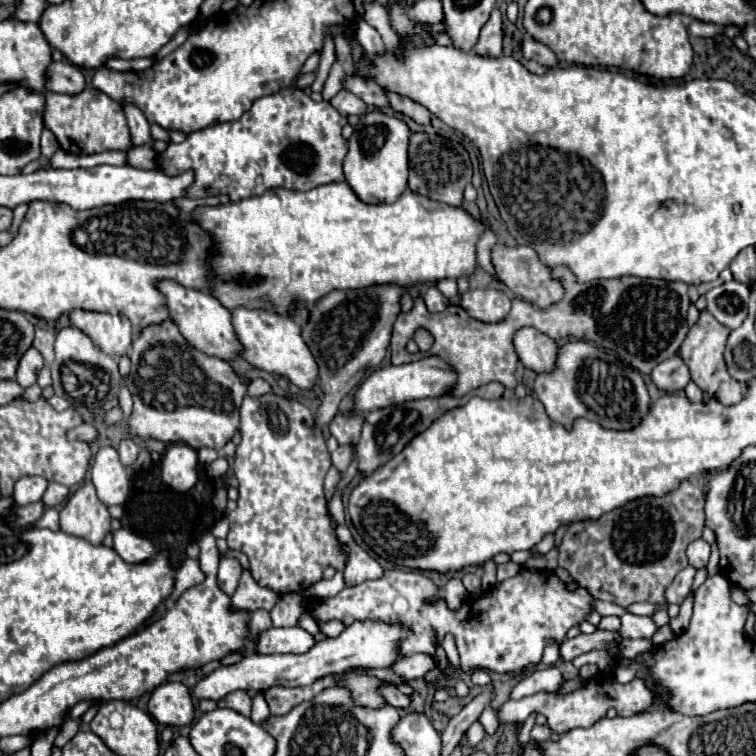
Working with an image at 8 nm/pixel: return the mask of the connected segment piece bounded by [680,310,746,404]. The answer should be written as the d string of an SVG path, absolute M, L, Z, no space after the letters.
M708 310L700 312L698 322L690 328L686 340L680 346L680 356L682 360L688 364L692 380L704 390L708 392L708 396L716 396L722 404L736 404L742 400L744 396L744 388L746 384L740 384L736 380L730 378L728 370L724 368L724 344L728 338L728 328L724 328Z

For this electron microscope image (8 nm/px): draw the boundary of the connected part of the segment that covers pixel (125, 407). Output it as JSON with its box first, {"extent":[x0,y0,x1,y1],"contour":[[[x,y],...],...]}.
{"extent":[118,384,132,416],"contour":[[[124,384],[120,386],[120,392],[118,392],[118,402],[120,402],[122,412],[128,416],[128,412],[132,410],[132,396],[130,396],[130,392],[128,392],[128,388],[126,388]]]}

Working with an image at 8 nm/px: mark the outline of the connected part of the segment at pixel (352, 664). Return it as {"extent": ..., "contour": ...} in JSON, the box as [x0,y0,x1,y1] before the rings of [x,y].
{"extent":[194,622,408,700],"contour":[[[354,622],[348,626],[338,638],[326,638],[316,642],[316,648],[310,648],[304,654],[292,654],[292,656],[280,656],[280,654],[246,654],[244,660],[232,664],[232,666],[220,666],[208,676],[202,676],[198,684],[194,686],[194,696],[198,700],[210,698],[220,700],[226,694],[234,690],[256,690],[266,692],[274,686],[310,686],[318,678],[336,674],[336,672],[348,672],[352,668],[390,668],[394,660],[398,658],[396,644],[408,636],[408,632],[402,626],[384,624],[384,622]]]}

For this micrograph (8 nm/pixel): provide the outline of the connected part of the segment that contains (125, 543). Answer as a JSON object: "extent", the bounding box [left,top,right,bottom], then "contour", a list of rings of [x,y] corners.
{"extent":[112,528,154,564],"contour":[[[118,528],[112,532],[112,536],[114,536],[114,550],[130,564],[148,560],[154,554],[152,542],[148,538],[134,534],[128,528]]]}

